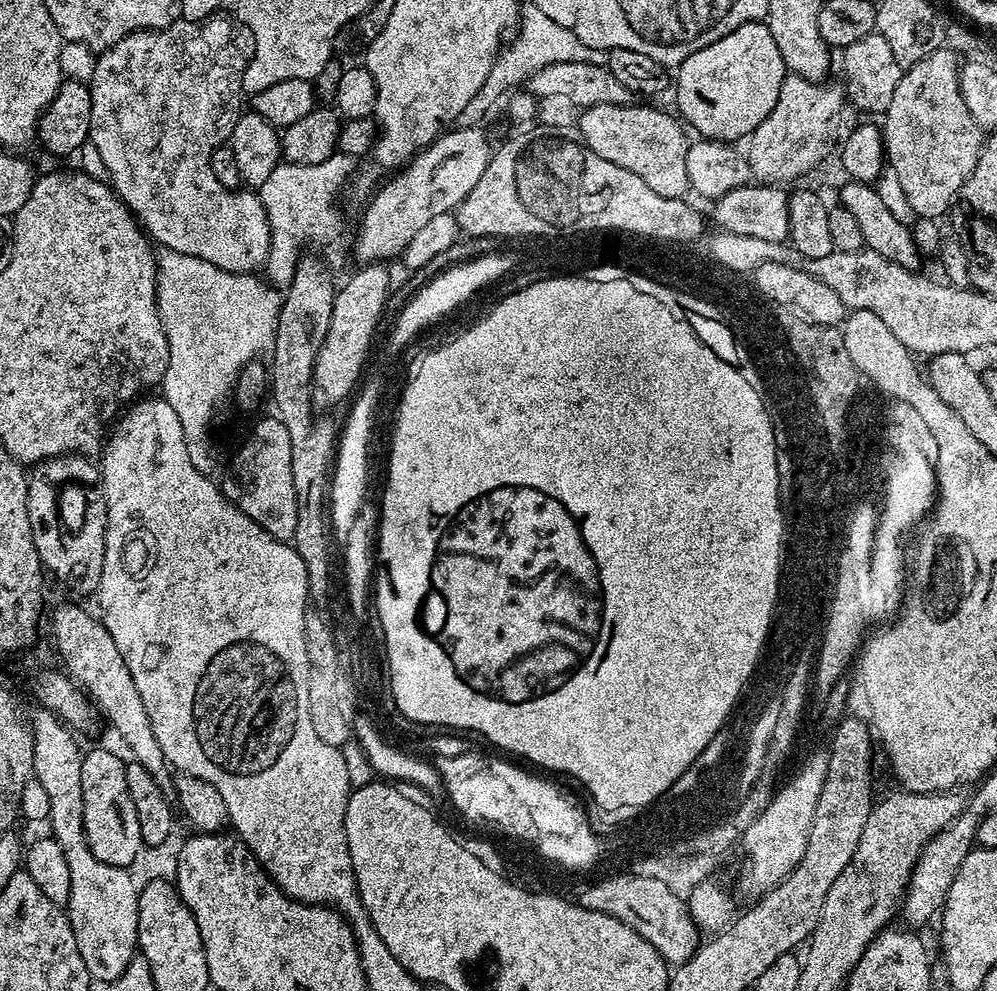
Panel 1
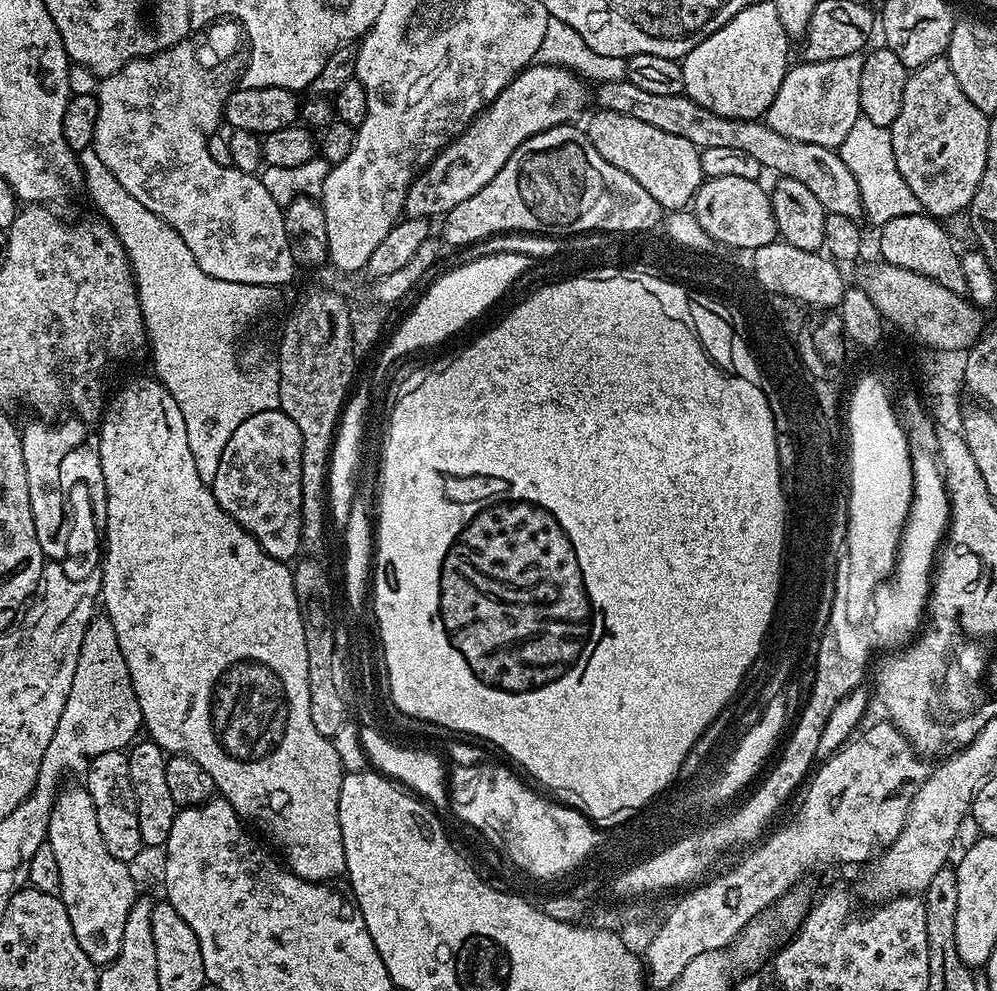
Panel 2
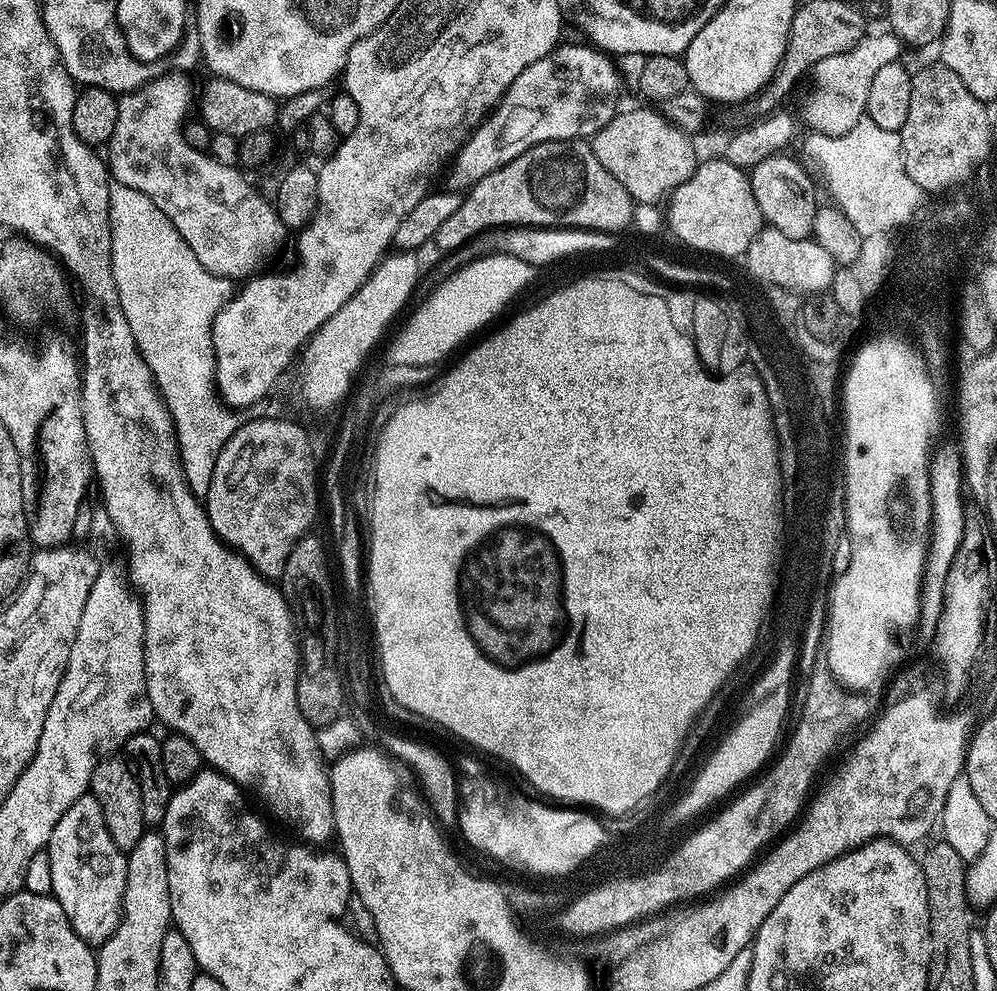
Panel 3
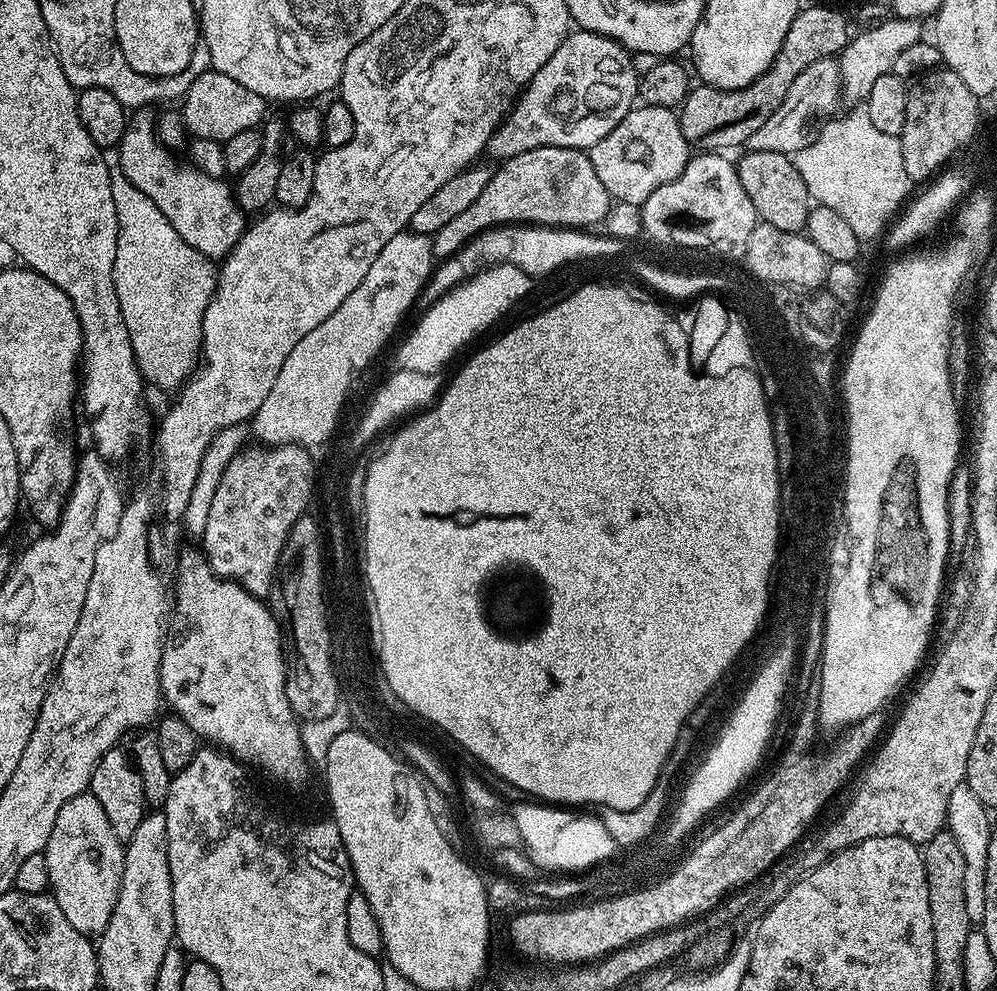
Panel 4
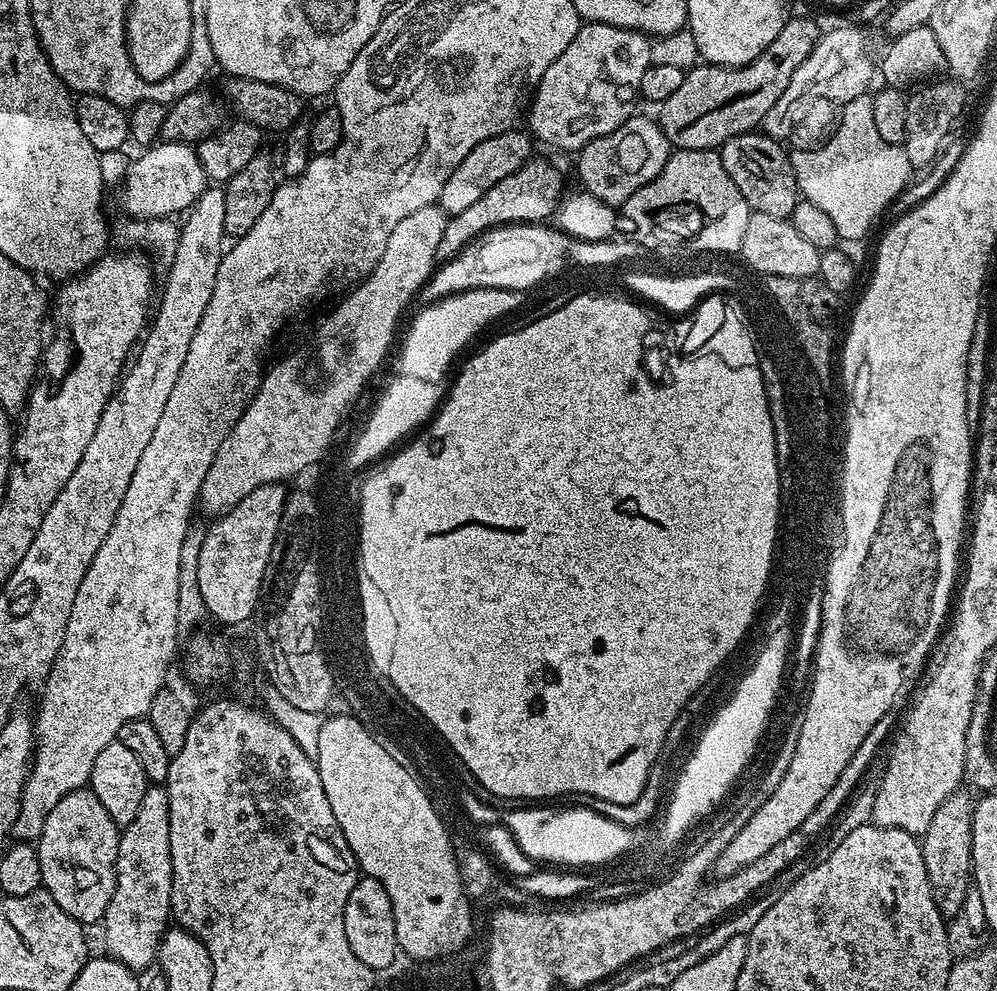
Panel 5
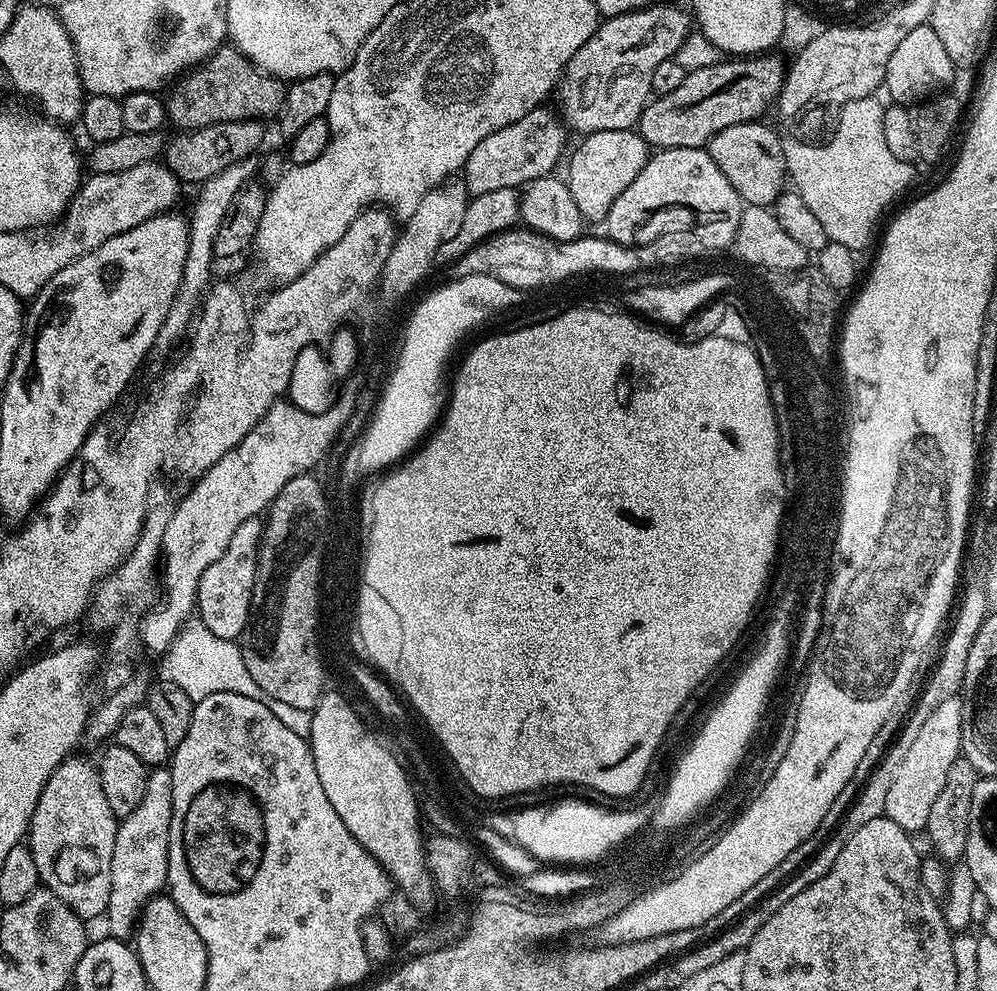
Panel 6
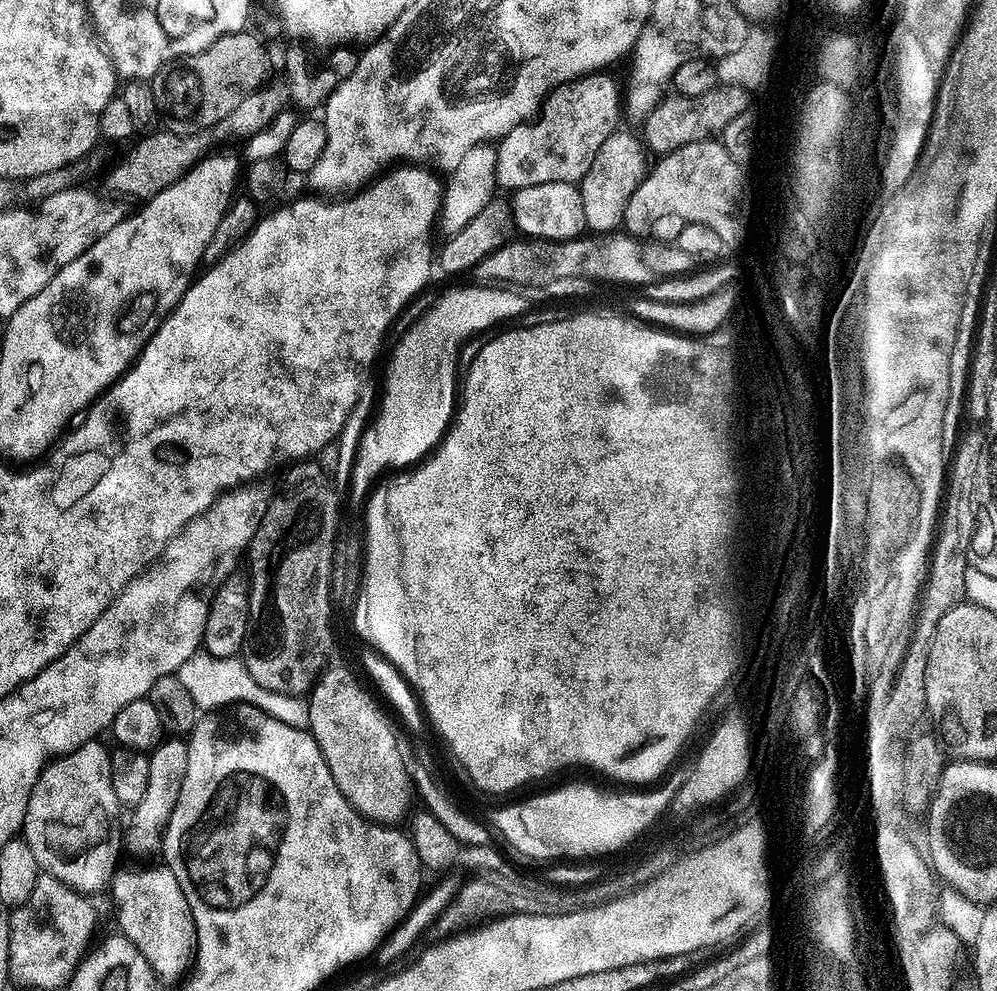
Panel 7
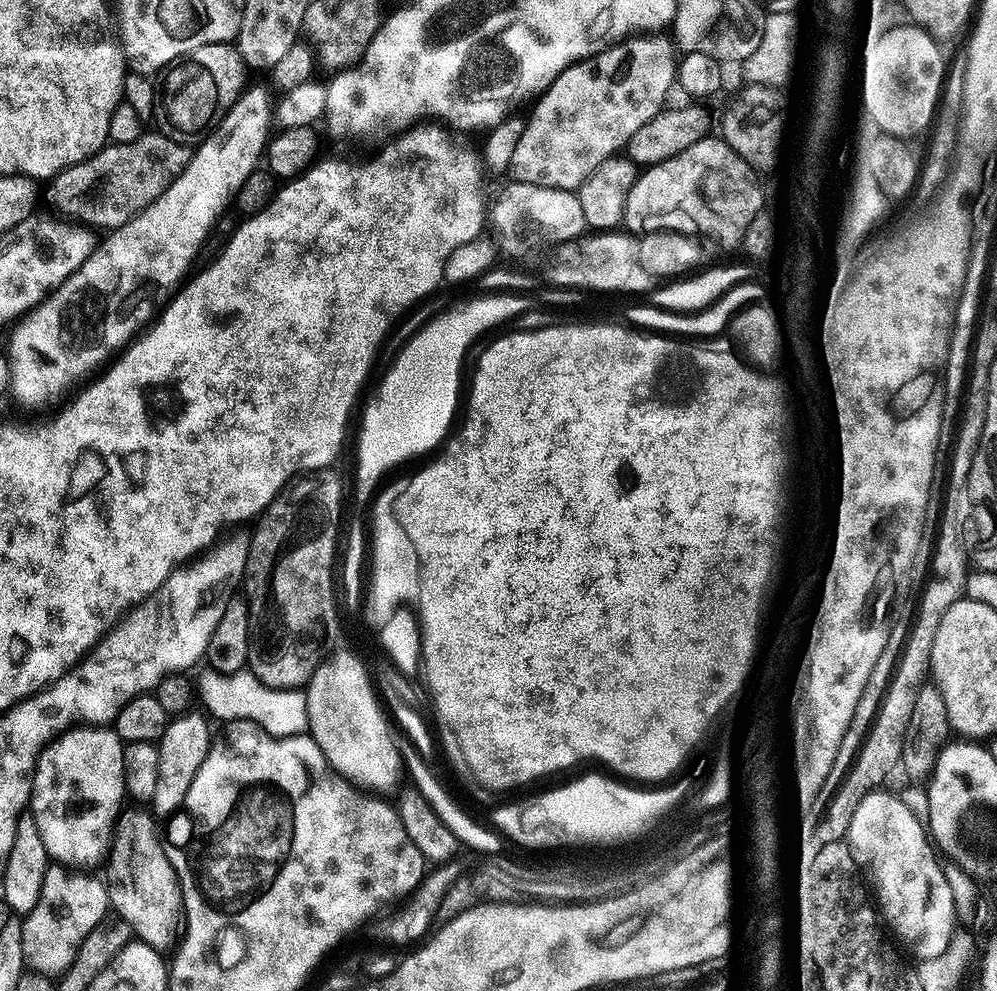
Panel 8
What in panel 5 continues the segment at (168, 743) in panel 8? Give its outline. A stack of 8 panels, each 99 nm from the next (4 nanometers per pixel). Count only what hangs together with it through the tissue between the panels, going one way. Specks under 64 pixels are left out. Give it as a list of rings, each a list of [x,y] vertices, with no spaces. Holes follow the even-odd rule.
[[[150,786],[138,806],[138,818],[134,818],[134,822],[120,833],[116,885],[102,921],[103,951],[133,972],[143,973],[143,968],[157,963],[160,942],[170,927],[171,916],[170,798],[167,787]]]

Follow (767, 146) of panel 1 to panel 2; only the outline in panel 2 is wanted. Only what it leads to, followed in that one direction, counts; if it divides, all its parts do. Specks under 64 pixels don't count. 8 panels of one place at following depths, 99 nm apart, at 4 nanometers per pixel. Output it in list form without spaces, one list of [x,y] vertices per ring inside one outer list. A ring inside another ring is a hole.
[[[857,54],[830,62],[799,63],[793,63],[782,78],[782,86],[778,86],[778,94],[774,94],[774,102],[768,107],[766,122],[787,140],[839,149],[860,117],[858,82],[862,78],[864,56]]]

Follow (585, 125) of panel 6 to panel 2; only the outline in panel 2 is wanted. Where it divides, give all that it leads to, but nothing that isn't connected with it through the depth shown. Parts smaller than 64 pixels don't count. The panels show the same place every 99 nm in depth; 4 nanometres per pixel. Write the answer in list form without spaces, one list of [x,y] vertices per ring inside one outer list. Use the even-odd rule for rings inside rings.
[[[536,62],[519,72],[467,130],[451,140],[412,181],[404,200],[404,212],[412,218],[443,218],[458,202],[466,202],[466,198],[478,194],[478,190],[506,166],[506,158],[510,158],[526,138],[575,121],[588,100],[590,104],[587,87],[589,85],[571,68],[561,68],[558,64]]]

